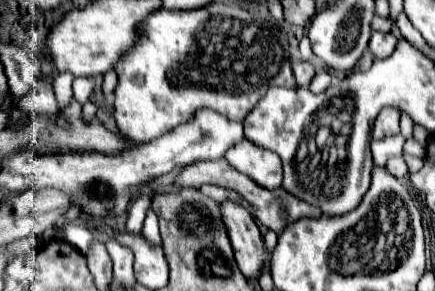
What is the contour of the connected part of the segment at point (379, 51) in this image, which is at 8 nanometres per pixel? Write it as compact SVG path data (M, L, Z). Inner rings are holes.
M374 31L371 33L368 47L370 52L374 53L374 58L384 59L393 53L397 43L398 38L392 32Z

